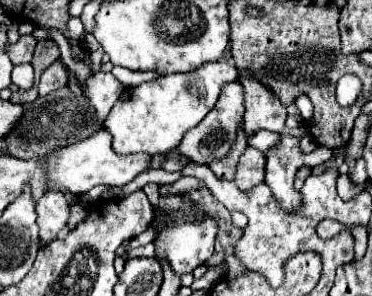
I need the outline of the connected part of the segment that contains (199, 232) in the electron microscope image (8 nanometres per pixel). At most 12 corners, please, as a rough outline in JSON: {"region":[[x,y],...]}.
{"region":[[167,224],[155,244],[179,276],[213,256],[217,224]]}

